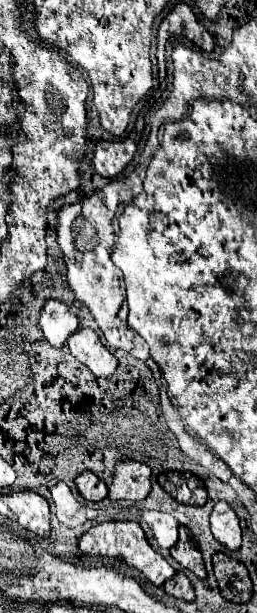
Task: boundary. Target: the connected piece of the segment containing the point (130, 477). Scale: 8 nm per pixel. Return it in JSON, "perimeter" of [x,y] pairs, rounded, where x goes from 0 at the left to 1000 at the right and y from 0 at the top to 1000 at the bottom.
{"perimeter":[[[482,750],[459,757],[444,786],[420,796],[428,816],[514,816],[545,819],[584,806],[584,773],[591,767],[568,757],[537,757],[521,750]]]}

